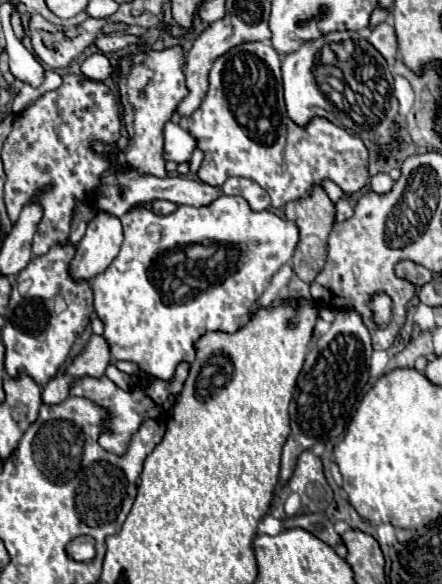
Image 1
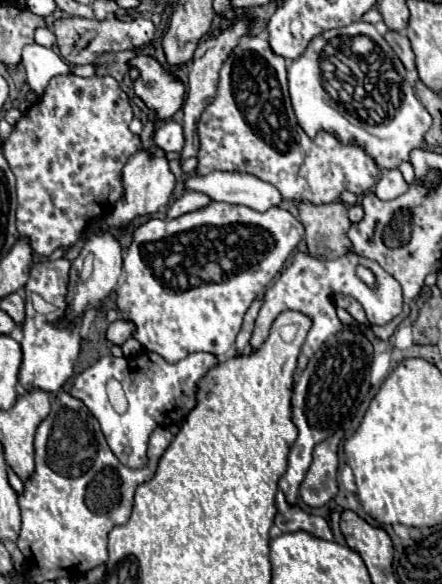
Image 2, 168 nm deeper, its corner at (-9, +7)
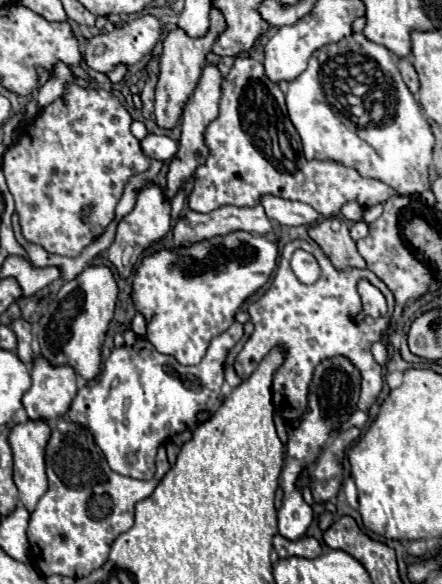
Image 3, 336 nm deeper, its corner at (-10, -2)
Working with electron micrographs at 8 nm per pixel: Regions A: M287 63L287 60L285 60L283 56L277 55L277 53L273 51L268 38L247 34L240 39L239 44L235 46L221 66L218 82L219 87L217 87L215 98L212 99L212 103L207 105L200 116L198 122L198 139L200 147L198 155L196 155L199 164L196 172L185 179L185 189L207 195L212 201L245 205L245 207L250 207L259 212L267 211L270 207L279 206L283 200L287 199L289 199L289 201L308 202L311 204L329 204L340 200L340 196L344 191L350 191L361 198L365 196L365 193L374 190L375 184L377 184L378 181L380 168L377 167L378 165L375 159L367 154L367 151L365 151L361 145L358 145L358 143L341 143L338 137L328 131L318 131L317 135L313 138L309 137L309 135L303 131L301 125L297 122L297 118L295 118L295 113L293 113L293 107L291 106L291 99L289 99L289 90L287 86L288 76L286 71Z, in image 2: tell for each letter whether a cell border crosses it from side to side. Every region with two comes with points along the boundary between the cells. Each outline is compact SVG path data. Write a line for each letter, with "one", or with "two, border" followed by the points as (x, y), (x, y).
A: two, border (195, 173), (207, 174), (212, 170), (250, 172), (269, 182), (284, 199)

